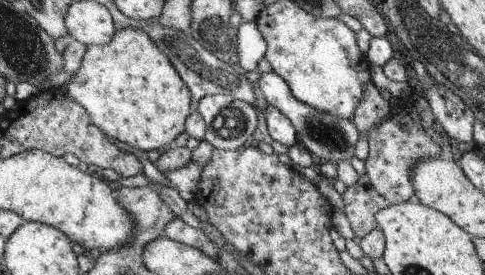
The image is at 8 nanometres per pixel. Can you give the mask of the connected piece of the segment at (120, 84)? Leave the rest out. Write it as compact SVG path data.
M124 27L104 46L90 45L84 53L76 74L58 91L66 93L83 106L91 121L108 137L116 138L138 150L154 150L173 146L176 137L185 131L185 120L192 111L191 92L180 78L172 61L156 46L150 35L142 29Z

